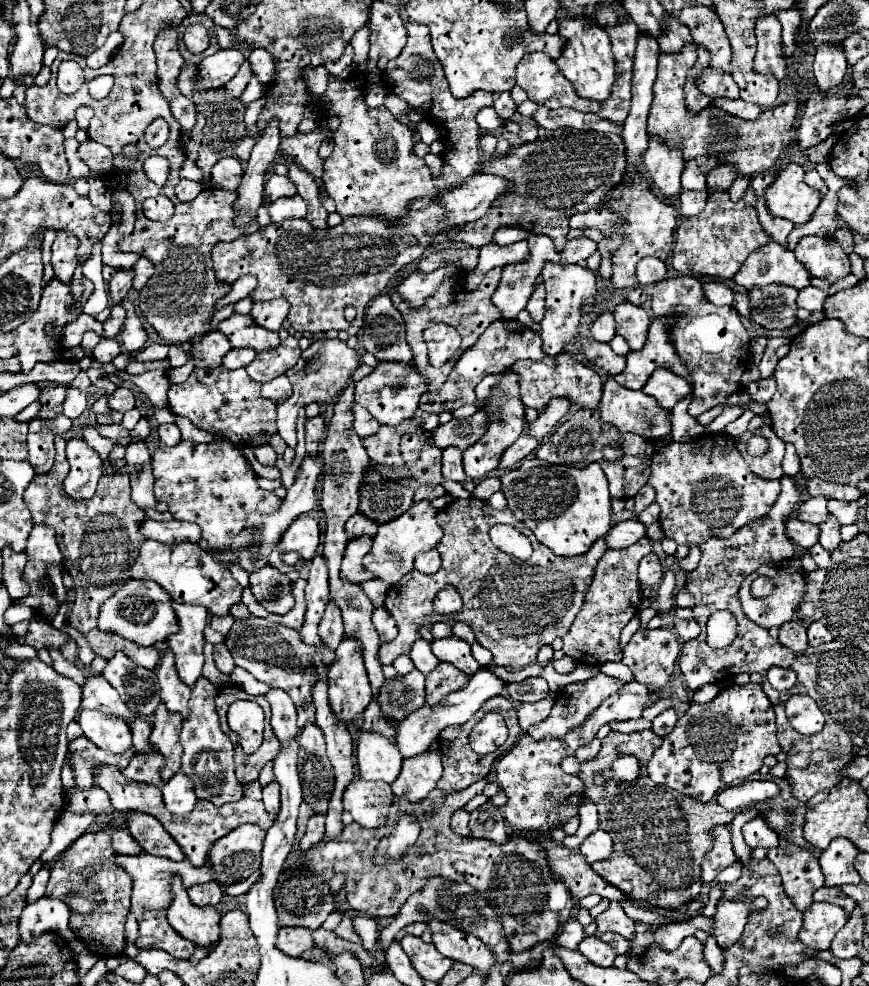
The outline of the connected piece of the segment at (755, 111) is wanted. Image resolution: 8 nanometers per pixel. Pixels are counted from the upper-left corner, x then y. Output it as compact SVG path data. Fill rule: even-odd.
M715 99L713 105L721 107L723 111L727 111L729 115L737 115L741 119L757 119L761 115L761 107L757 105L749 105L743 99Z

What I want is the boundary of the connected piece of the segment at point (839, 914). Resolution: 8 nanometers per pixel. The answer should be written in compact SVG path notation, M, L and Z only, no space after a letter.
M815 903L803 913L803 927L799 931L799 941L811 949L829 949L833 937L845 927L849 915L831 903Z

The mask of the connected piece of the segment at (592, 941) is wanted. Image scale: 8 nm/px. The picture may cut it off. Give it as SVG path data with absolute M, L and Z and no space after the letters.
M591 935L591 937L585 937L579 947L577 947L589 961L593 961L595 965L599 967L611 967L617 953L613 951L615 947L611 943L605 943L601 937L597 935Z

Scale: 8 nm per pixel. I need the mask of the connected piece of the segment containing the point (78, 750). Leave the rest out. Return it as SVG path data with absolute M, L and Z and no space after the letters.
M85 735L73 739L69 743L67 763L71 765L71 771L75 777L75 789L93 787L93 769L97 765L113 765L119 771L123 771L125 765L129 765L131 757L133 757L133 749L115 755L115 753L105 753L97 745L89 743L89 739Z

